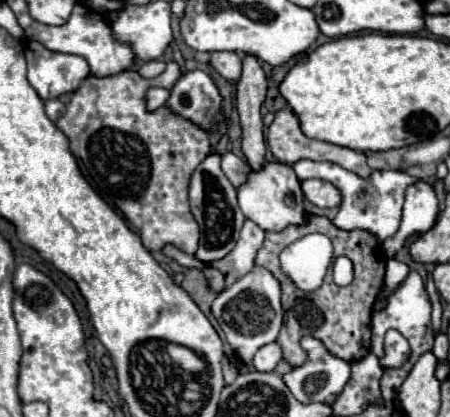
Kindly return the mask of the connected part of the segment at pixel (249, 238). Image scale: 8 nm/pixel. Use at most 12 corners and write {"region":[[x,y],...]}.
{"region":[[252,220],[228,258],[208,264],[166,246],[162,252],[186,268],[204,270],[216,292],[252,270],[264,230]]}

